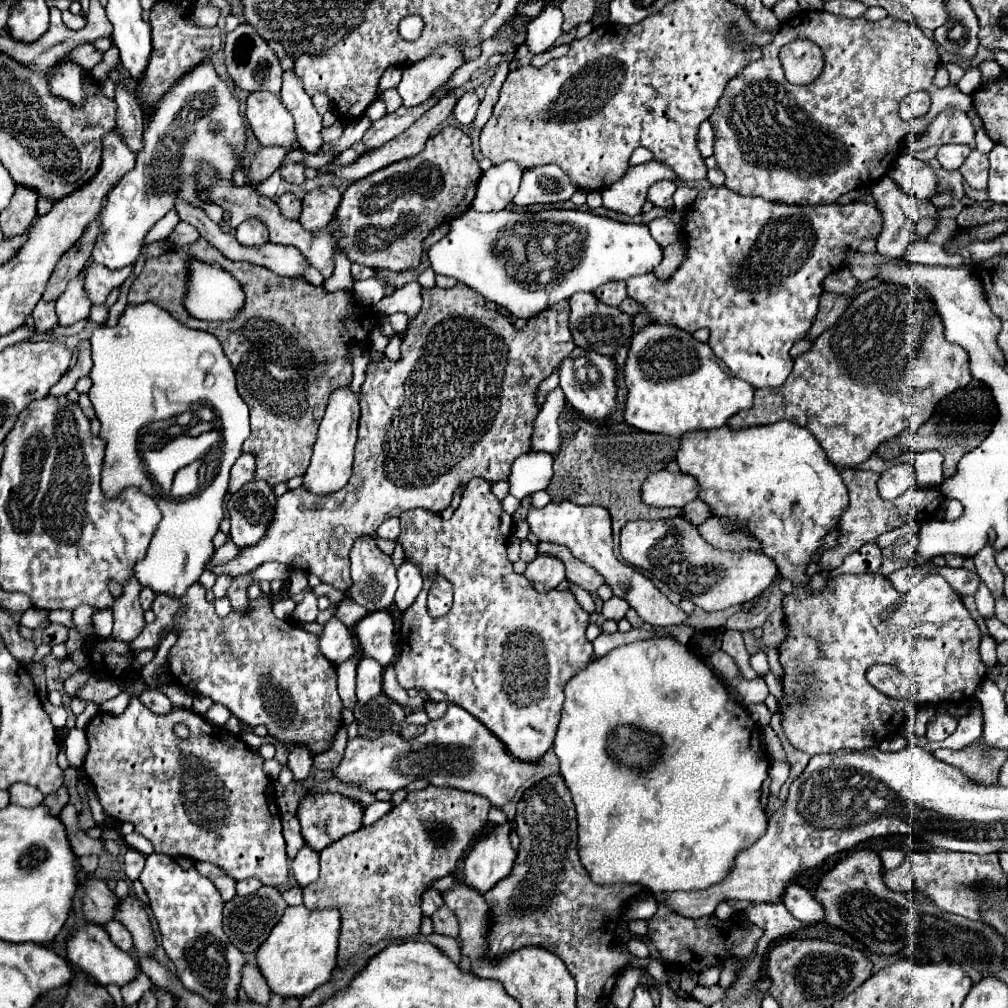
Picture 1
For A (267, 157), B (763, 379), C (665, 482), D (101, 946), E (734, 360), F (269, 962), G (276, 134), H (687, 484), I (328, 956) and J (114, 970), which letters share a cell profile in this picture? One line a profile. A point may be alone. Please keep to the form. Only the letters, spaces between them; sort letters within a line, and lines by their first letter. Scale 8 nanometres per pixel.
A
B E
C H
D J
F I
G

